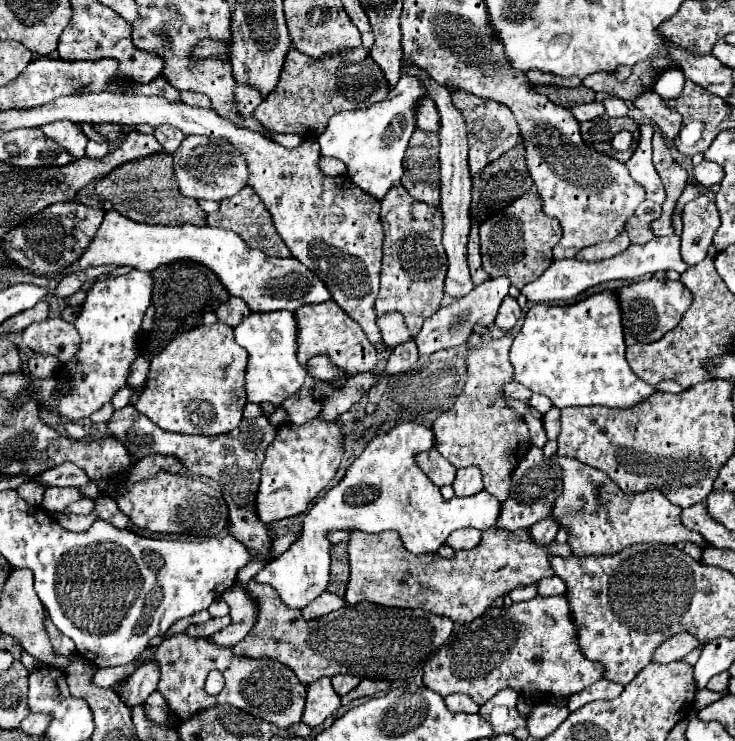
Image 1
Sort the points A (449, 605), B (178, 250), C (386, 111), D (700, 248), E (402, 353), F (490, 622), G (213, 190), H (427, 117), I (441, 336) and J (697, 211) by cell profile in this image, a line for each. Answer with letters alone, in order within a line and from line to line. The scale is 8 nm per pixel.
A
B
C
D J
E
F
G
H
I

